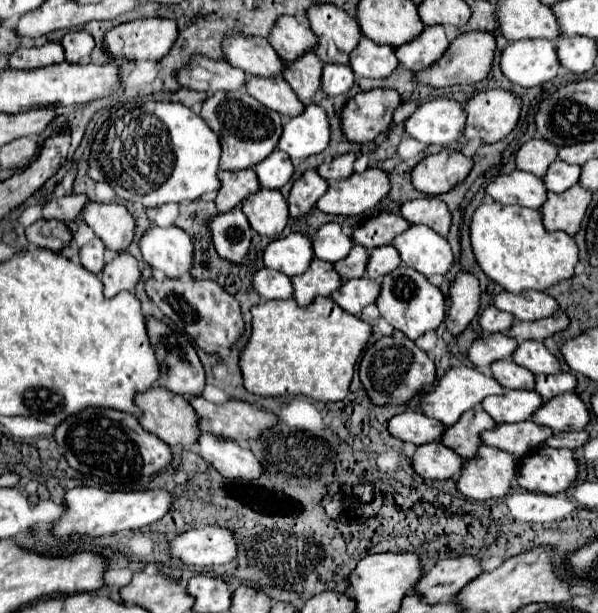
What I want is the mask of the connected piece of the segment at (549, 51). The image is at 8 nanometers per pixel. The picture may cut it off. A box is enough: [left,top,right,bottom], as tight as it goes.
[501,39,561,87]

